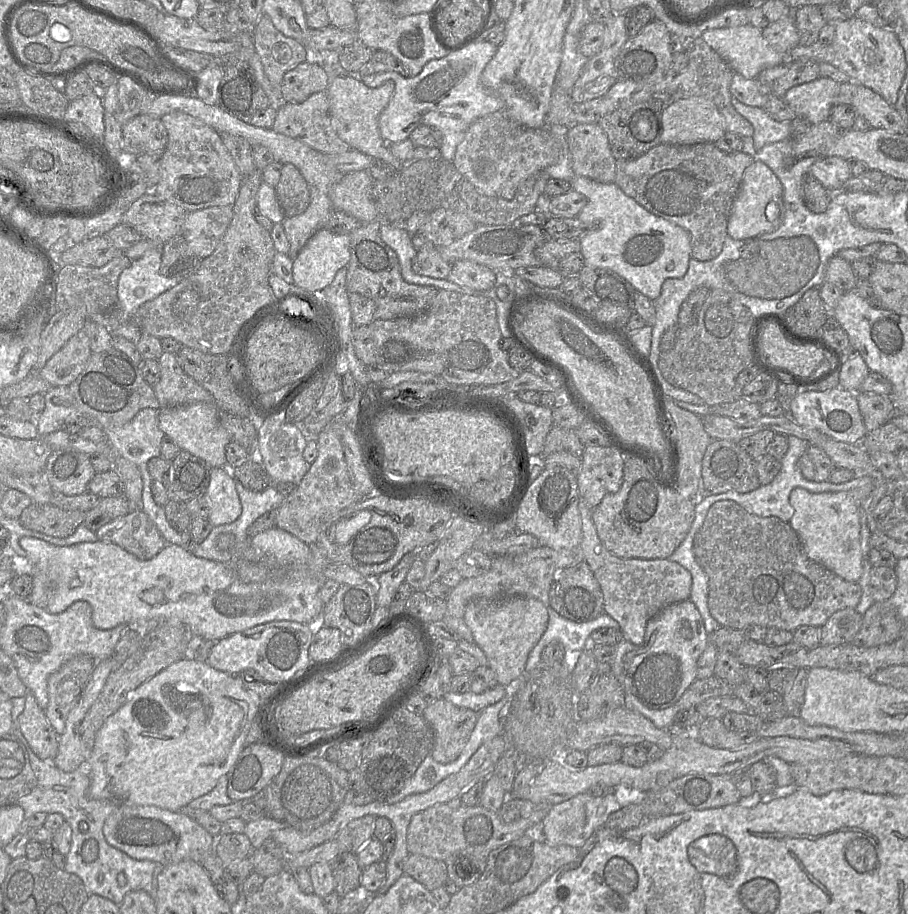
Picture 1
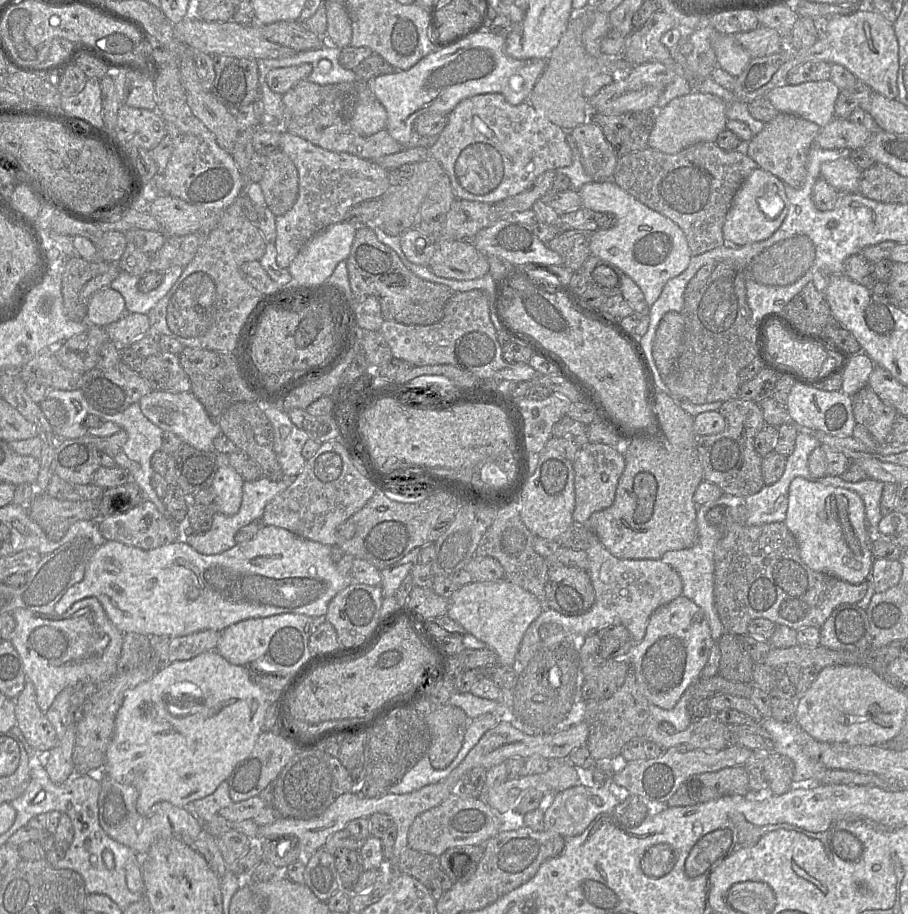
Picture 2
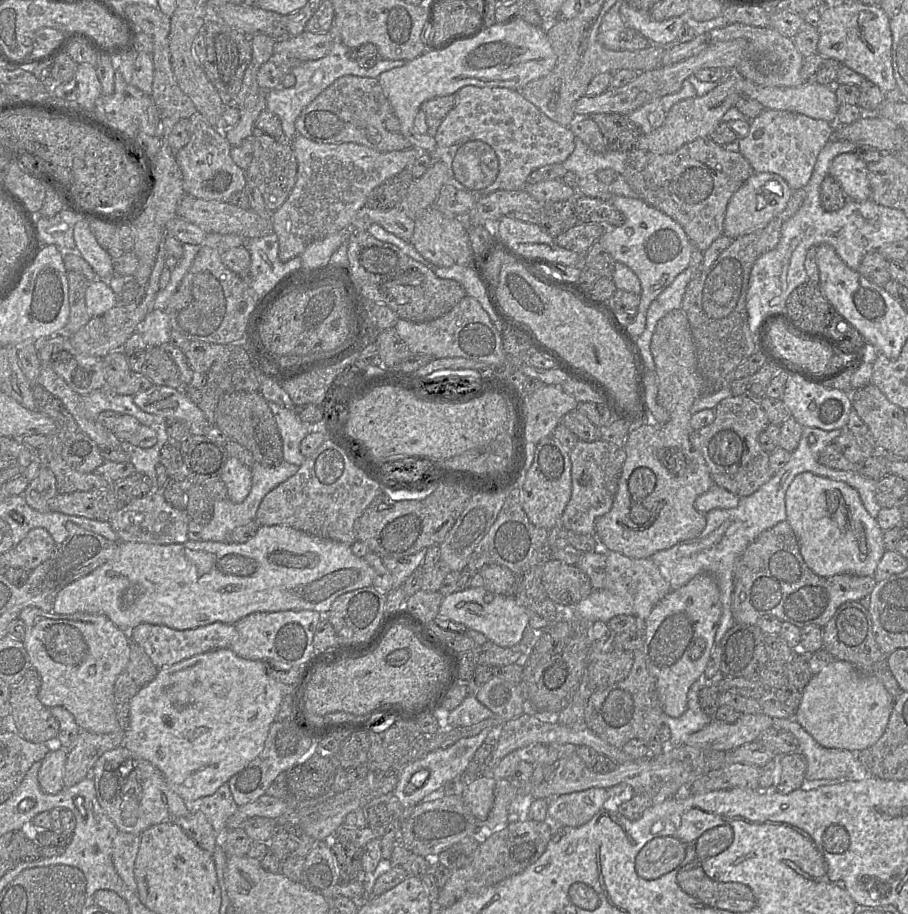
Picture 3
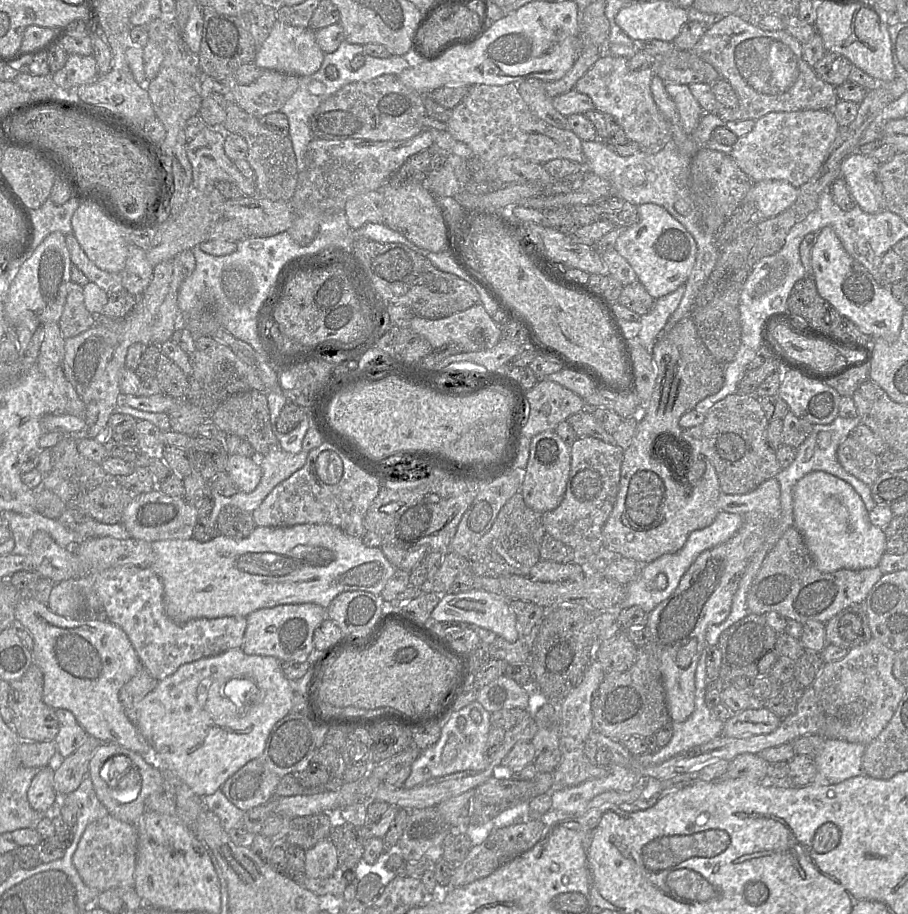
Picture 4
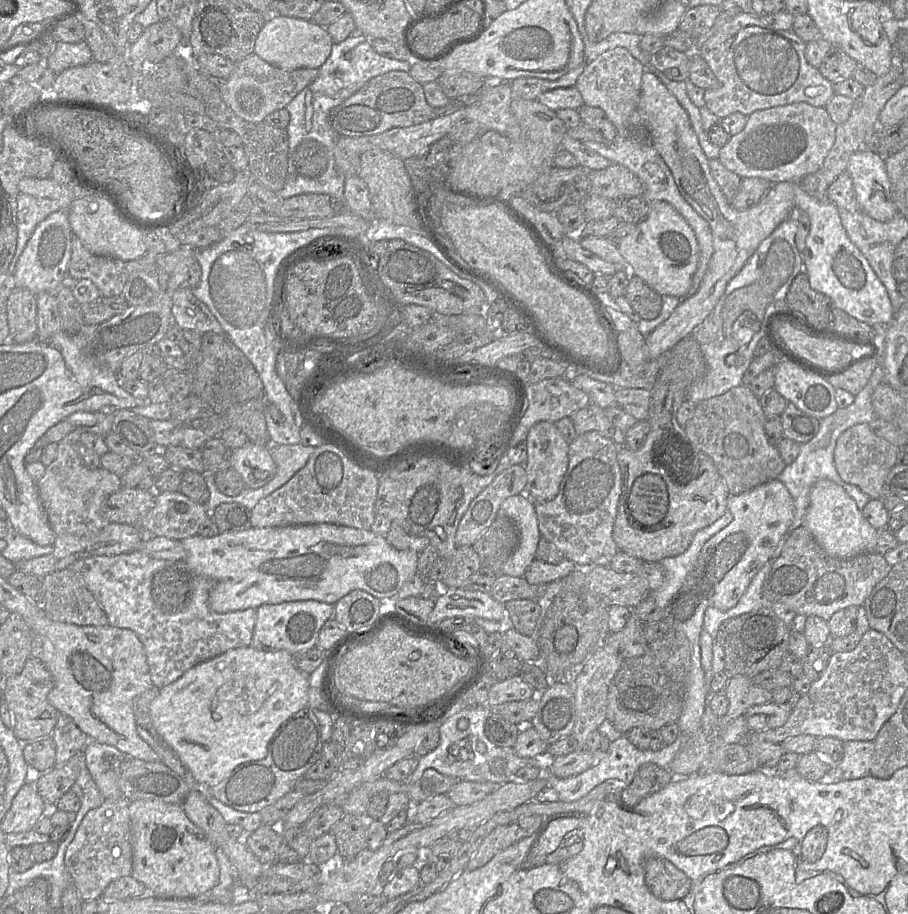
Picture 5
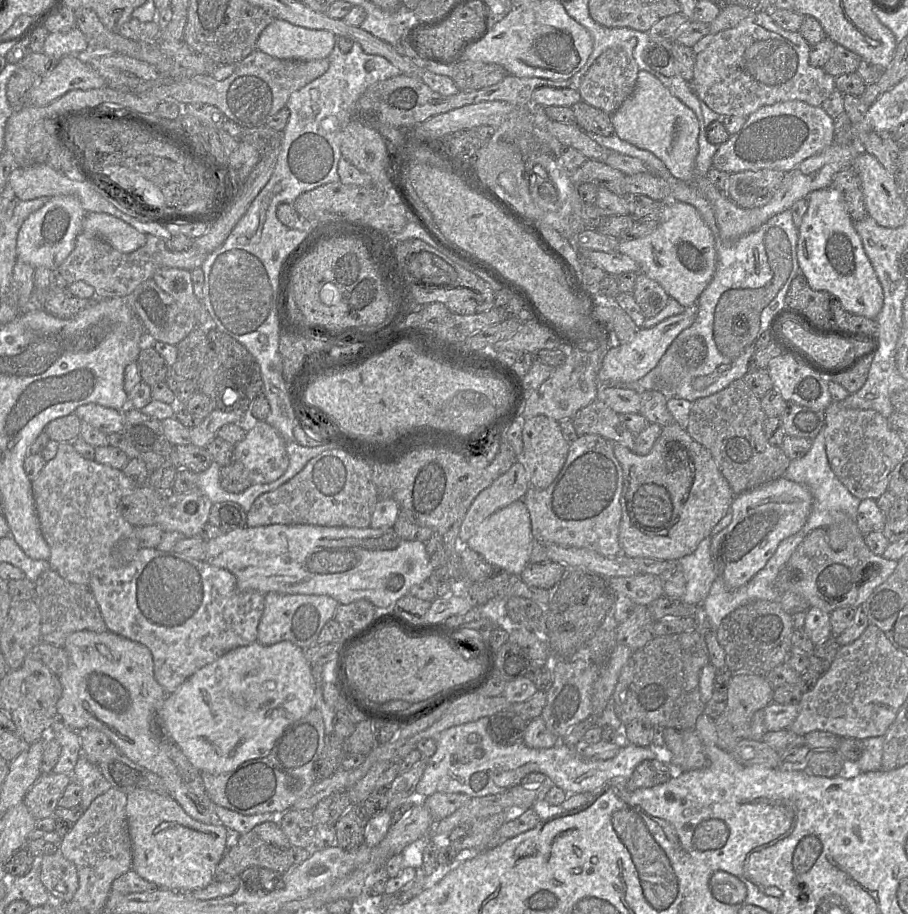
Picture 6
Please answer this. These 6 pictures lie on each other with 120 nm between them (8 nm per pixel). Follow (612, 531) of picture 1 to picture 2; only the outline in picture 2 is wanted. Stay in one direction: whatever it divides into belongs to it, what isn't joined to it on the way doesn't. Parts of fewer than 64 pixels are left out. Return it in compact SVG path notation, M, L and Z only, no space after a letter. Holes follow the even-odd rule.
M636 439L627 446L623 446L623 455L625 458L624 471L618 481L616 488L616 495L613 504L601 511L595 512L591 515L588 527L593 531L597 539L601 544L615 557L620 559L656 559L660 560L664 553L673 550L681 550L692 547L698 539L697 529L697 508L698 506L694 502L694 494L699 484L703 479L703 468L699 455L697 452L697 439L695 449L680 449L679 447L673 447L665 440L652 441L645 439Z

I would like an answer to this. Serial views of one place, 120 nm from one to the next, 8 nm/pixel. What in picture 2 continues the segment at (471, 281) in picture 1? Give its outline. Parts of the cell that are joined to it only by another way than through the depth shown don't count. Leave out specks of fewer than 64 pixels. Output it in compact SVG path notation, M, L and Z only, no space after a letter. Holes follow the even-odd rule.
M437 239L429 268L438 277L471 280L486 275L489 263L470 240Z

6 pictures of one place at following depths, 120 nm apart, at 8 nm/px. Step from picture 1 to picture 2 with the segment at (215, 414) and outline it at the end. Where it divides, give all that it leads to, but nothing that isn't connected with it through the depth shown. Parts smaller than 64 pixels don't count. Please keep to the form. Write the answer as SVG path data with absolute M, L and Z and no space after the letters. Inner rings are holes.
M152 390L143 396L138 403L147 419L163 431L176 434L183 443L196 449L215 451L213 440L222 433L221 429L217 422L209 417L204 406L191 391L172 393L165 390Z

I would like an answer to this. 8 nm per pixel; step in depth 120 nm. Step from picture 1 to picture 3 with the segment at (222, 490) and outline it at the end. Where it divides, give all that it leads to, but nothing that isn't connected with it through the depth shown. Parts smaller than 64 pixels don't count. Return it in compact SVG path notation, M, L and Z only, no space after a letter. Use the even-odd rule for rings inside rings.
M228 457L220 479L227 487L228 499L234 503L244 501L251 490L251 468L237 458Z

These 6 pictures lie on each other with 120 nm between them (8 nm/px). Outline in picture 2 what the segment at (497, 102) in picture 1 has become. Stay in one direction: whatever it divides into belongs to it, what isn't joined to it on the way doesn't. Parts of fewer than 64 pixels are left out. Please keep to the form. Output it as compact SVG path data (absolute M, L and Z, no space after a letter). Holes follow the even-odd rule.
M487 29L447 48L434 50L408 70L369 80L368 88L387 111L386 130L390 136L407 145L418 116L425 112L448 115L459 102L475 95L500 93L511 105L527 101L547 60L511 58L505 52L505 41L506 37Z

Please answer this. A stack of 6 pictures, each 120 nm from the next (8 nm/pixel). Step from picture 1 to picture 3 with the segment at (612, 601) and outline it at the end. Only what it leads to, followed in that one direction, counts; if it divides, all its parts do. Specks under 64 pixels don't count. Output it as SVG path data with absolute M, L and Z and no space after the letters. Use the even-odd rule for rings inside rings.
M605 551L605 556L606 578L603 589L622 597L633 606L638 630L645 634L646 619L653 608L671 591L669 582L650 558L629 558L614 551Z

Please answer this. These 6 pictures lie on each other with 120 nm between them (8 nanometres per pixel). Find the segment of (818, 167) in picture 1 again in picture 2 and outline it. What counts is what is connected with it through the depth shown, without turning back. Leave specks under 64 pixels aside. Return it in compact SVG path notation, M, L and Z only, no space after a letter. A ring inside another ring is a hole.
M848 156L825 162L820 167L820 176L840 193L859 193L861 173Z

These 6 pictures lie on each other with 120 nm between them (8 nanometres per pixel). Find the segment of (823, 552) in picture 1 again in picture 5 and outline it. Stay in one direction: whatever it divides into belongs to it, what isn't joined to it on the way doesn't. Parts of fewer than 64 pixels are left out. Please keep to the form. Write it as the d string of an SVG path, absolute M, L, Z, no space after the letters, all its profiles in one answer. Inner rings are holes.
M819 480L811 488L809 506L802 526L813 535L819 546L830 556L850 559L863 553L876 551L878 530L866 521L856 502L846 491L831 480Z

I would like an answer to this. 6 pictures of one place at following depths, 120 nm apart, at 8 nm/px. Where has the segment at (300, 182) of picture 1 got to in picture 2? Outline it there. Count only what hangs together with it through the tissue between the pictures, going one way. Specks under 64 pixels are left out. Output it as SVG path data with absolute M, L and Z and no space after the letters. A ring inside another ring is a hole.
M282 150L267 156L266 169L259 184L266 205L275 216L285 214L297 200L298 171L293 161Z

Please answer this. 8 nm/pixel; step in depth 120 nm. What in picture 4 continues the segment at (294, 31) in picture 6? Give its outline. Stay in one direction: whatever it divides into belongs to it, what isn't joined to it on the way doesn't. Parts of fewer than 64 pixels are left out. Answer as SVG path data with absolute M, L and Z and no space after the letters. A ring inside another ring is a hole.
M276 21L268 38L256 53L254 63L262 69L275 70L299 77L316 73L323 62L325 53L315 40L315 31L309 27L296 27Z

